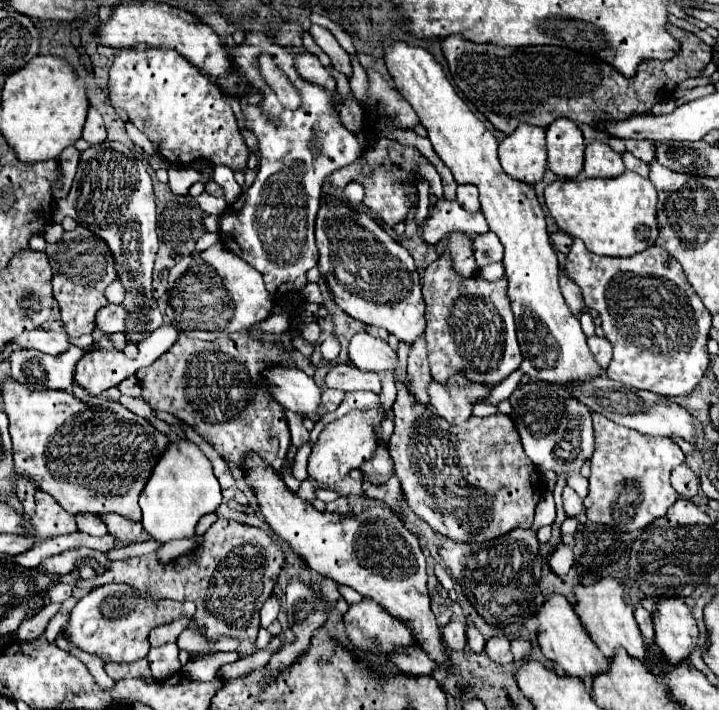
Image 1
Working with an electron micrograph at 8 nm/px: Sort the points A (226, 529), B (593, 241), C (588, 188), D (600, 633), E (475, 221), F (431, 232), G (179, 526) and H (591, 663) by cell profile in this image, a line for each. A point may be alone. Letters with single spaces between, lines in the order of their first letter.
A
B C
D
E F
G
H

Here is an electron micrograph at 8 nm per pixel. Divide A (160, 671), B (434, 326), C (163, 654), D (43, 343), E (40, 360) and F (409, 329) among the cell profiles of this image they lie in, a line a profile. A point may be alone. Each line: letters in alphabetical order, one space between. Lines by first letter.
A C
B
D
E
F

